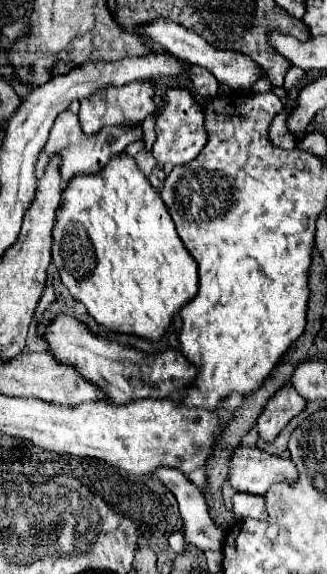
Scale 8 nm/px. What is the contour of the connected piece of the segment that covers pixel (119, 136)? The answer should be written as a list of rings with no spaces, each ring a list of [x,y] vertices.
[[[64,111],[62,115],[56,117],[54,121],[54,127],[50,131],[50,141],[46,143],[44,151],[42,151],[42,157],[38,159],[38,173],[36,177],[40,177],[46,169],[46,161],[50,159],[52,153],[60,153],[62,155],[62,181],[68,183],[70,177],[78,175],[78,173],[98,173],[106,163],[108,159],[114,155],[114,153],[120,153],[126,149],[128,143],[132,141],[138,141],[142,139],[142,125],[118,125],[118,127],[106,127],[94,135],[86,135],[80,127],[80,121],[74,113],[70,111]]]

